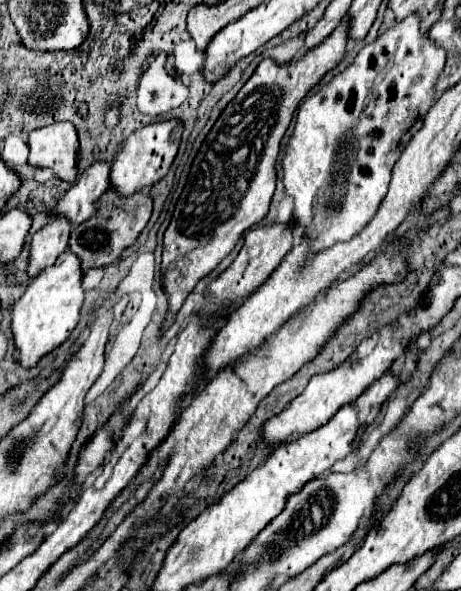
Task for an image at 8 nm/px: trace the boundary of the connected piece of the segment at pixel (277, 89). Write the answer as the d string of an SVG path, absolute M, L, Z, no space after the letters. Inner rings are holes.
M346 16L330 36L306 50L296 62L290 60L278 64L274 58L262 58L254 74L222 110L214 128L208 132L190 166L172 222L164 234L162 276L170 302L168 324L172 324L174 314L196 282L210 274L220 260L232 252L240 236L268 214L276 182L280 142L292 122L294 110L308 90L344 58L348 26L350 18Z

